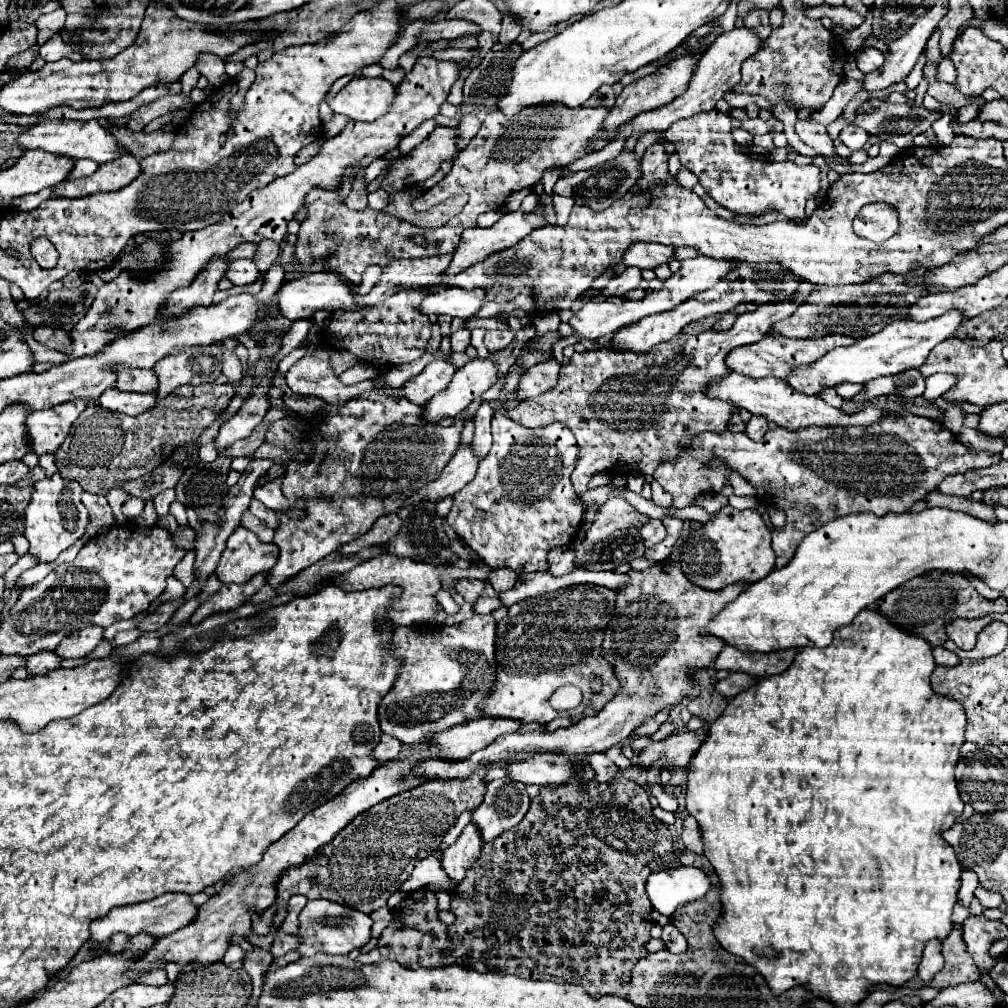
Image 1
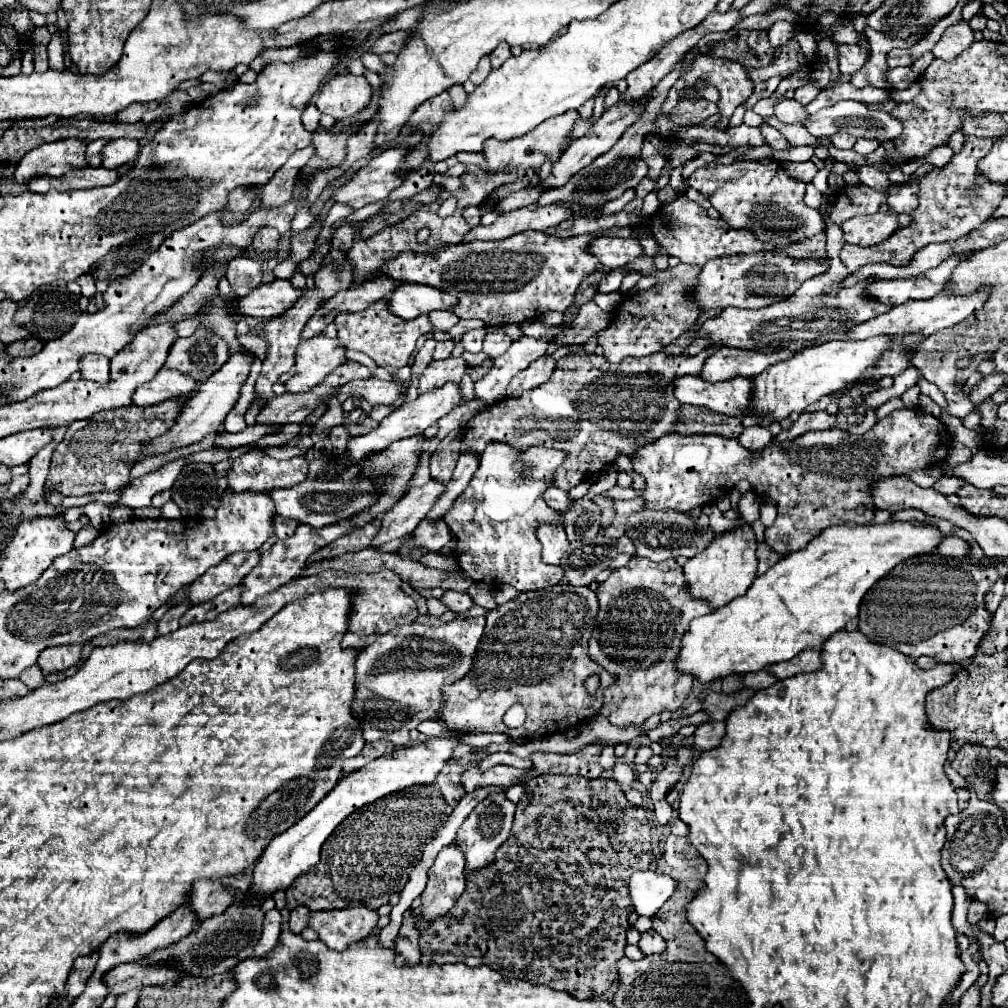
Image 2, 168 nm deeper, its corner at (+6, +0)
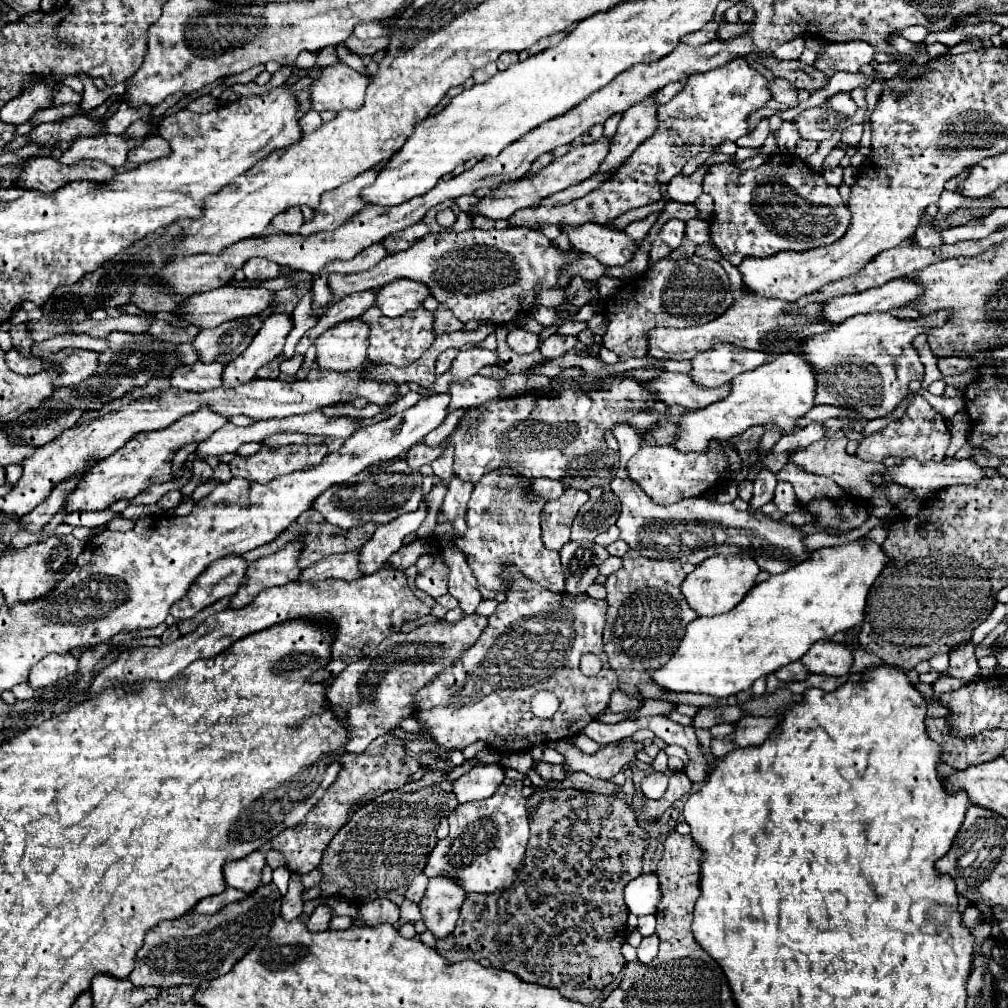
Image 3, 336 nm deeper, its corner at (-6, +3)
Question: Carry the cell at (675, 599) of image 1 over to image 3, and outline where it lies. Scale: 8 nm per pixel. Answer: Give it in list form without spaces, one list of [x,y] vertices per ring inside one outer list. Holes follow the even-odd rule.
[[[629,550],[623,556],[623,566],[605,582],[609,610],[603,650],[609,658],[609,666],[619,676],[619,690],[629,698],[643,700],[639,684],[649,682],[649,670],[657,670],[669,662],[685,634],[685,626],[697,618],[697,612],[689,608],[681,594],[683,580],[685,572],[681,562],[671,558],[653,560]]]

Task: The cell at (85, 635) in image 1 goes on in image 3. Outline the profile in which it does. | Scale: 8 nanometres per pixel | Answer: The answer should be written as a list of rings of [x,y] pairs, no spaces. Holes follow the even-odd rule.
[[[67,652],[67,654],[47,654],[29,672],[29,682],[31,682],[33,688],[45,688],[45,686],[57,684],[59,680],[73,674],[73,670],[77,670],[77,662],[79,660],[71,652]]]

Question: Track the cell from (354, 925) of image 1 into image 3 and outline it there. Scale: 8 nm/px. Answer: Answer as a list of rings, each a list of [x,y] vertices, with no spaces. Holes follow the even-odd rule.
[[[371,900],[357,908],[357,918],[353,918],[355,926],[379,926],[379,924],[397,924],[399,922],[399,906],[391,900]]]

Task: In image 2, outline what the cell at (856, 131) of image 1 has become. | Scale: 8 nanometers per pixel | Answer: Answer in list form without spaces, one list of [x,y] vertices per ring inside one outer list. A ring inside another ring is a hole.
[[[835,133],[833,137],[831,137],[831,143],[837,147],[837,149],[853,149],[853,145],[855,145],[855,137],[851,137],[851,135],[847,135],[847,133]]]

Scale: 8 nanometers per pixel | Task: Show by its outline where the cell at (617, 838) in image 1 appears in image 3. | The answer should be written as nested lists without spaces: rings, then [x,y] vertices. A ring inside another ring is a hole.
[[[535,788],[533,794],[529,798],[525,798],[525,800],[527,800],[527,810],[531,812],[531,816],[529,816],[531,838],[527,842],[525,860],[523,860],[521,870],[517,870],[517,878],[513,882],[513,888],[497,890],[493,894],[469,894],[465,898],[465,902],[463,902],[461,916],[457,920],[455,930],[449,936],[445,936],[445,938],[437,938],[437,952],[443,958],[451,960],[451,962],[487,958],[495,968],[509,970],[509,972],[517,974],[521,980],[525,980],[525,982],[535,982],[535,984],[543,984],[543,986],[555,986],[569,1000],[575,1000],[575,1002],[581,1002],[581,1004],[593,1004],[597,998],[601,998],[605,988],[625,968],[625,958],[621,954],[621,946],[625,944],[629,908],[625,906],[623,890],[625,890],[627,882],[631,882],[633,878],[637,878],[637,874],[643,872],[643,854],[647,852],[651,838],[649,838],[649,832],[639,824],[637,812],[631,808],[631,804],[621,800],[617,794],[605,796],[605,794],[583,792],[583,790],[575,790],[575,788],[567,788],[567,790],[541,790],[541,788]]]

